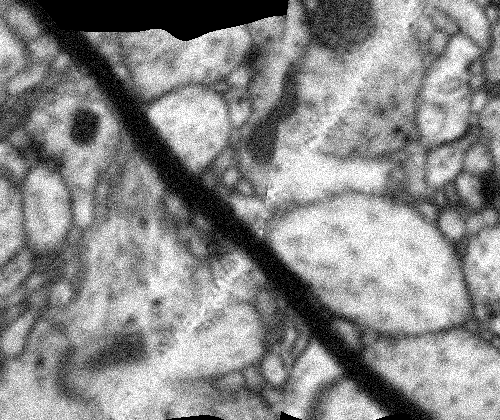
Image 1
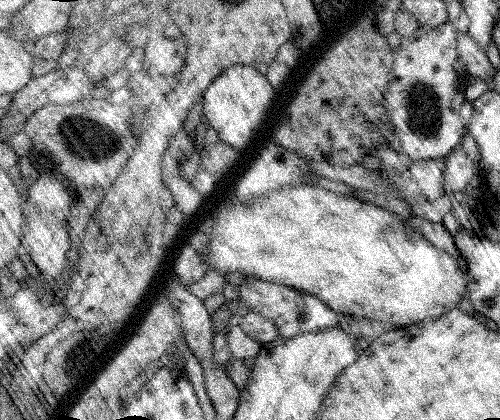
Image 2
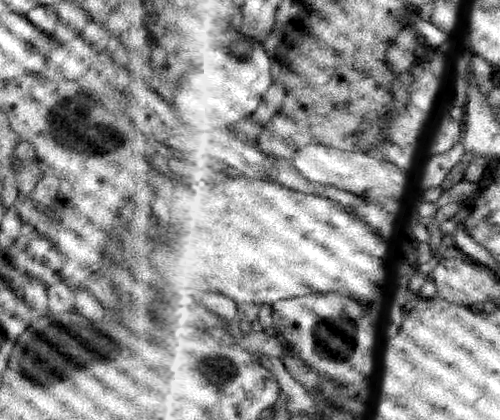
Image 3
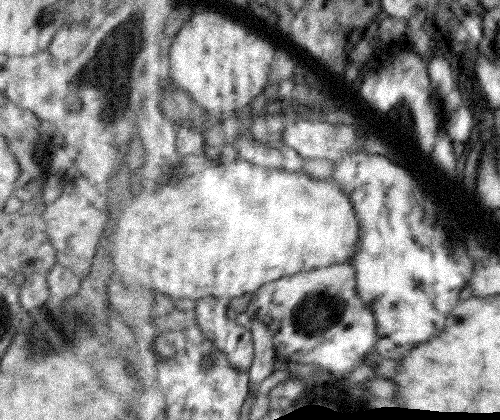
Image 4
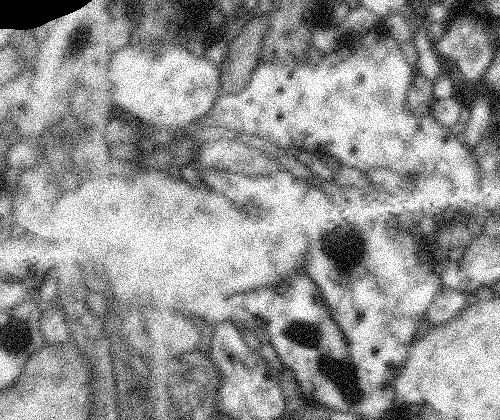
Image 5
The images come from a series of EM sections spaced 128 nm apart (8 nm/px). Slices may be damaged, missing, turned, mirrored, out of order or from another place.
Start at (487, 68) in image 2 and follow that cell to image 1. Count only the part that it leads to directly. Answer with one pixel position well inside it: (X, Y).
(455, 1)

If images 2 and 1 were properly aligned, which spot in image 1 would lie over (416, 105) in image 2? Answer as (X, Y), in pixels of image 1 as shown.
(431, 102)

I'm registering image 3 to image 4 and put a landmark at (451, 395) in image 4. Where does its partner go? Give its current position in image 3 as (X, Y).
(406, 410)

